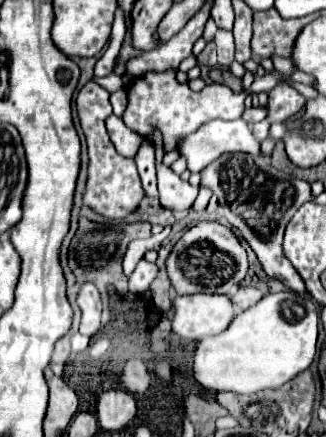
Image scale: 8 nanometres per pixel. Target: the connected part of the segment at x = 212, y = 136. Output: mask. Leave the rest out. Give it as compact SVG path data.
M212 120L194 134L180 140L178 150L188 162L188 170L200 172L212 160L226 152L246 152L262 156L260 144L252 136L250 126L244 120Z

